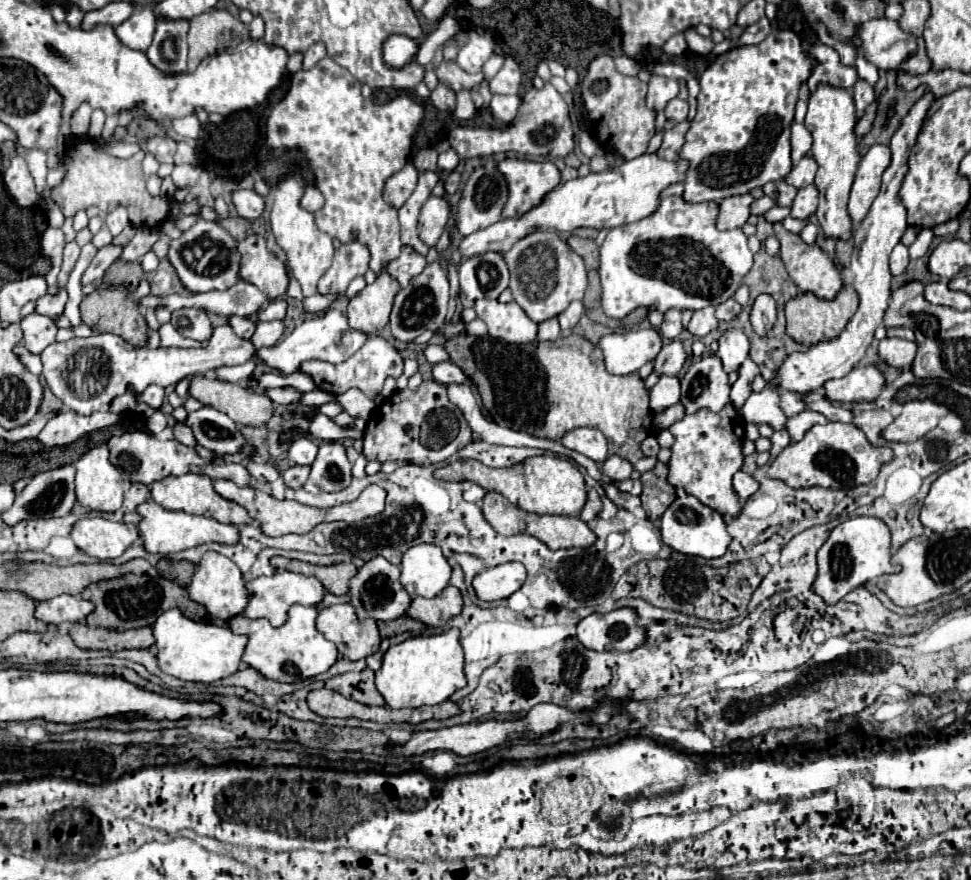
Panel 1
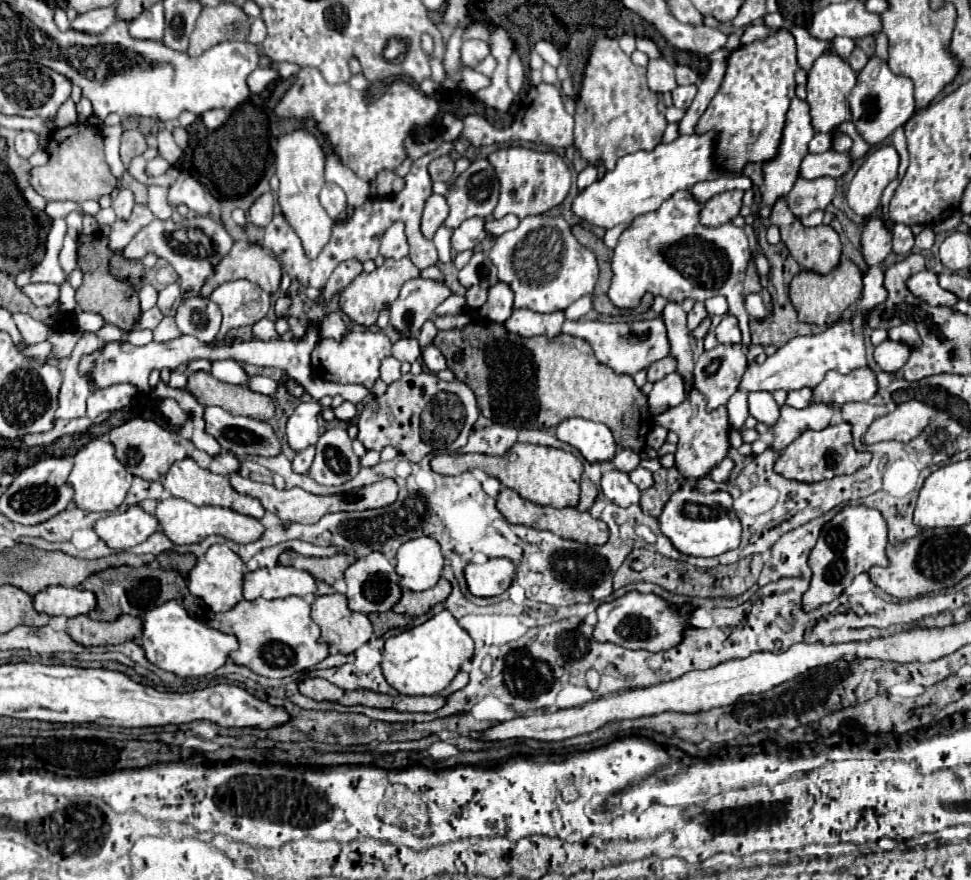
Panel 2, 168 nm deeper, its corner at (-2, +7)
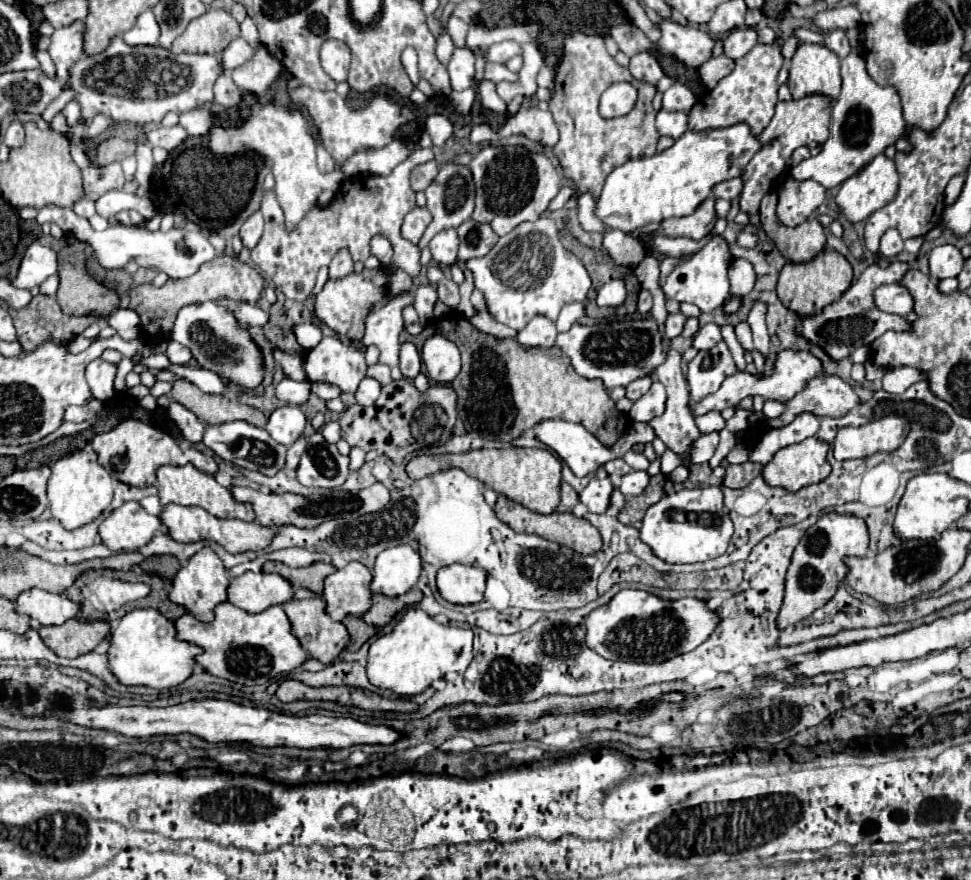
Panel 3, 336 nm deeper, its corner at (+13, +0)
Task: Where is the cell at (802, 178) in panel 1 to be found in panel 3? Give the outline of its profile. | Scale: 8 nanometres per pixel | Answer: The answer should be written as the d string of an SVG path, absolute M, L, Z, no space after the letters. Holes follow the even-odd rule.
M852 49L842 59L842 93L832 107L830 141L826 141L818 155L802 161L790 169L790 175L798 181L814 179L826 189L842 185L848 177L860 173L876 155L898 139L908 139L910 125L902 117L900 97L894 87L880 87L870 79L864 67L864 57L858 49Z

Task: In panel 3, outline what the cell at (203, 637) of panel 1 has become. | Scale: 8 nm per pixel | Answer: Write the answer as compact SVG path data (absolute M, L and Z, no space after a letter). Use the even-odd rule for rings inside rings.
M136 609L126 613L112 629L112 633L108 635L108 665L112 669L112 673L116 675L116 679L122 685L146 685L146 687L154 687L154 689L162 689L162 687L176 687L182 681L186 681L192 675L194 669L194 657L198 653L202 653L200 647L186 643L186 641L178 641L176 639L176 629L174 623L168 621L160 611L156 609Z

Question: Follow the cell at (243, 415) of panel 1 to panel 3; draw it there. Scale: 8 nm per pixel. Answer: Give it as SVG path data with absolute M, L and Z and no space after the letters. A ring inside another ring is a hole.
M186 379L174 381L170 395L172 395L172 401L184 405L206 425L220 425L220 423L228 423L228 421L236 421L236 419L248 421L250 425L256 425L256 427L266 425L266 417L262 411L248 407L248 405L240 403L238 399L202 393L194 383L190 383Z

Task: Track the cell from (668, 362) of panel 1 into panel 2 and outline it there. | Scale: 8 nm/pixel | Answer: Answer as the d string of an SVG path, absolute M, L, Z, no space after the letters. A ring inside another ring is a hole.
M665 356L663 360L657 360L655 364L651 364L647 368L647 378L649 378L649 382L657 382L657 380L661 380L663 376L667 376L667 374L671 374L675 370L677 370L675 358L673 356Z

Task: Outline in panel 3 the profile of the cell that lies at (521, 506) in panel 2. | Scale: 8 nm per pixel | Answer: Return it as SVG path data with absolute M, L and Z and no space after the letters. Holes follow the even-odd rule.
M500 495L498 497L498 503L494 507L496 515L500 521L504 521L506 525L510 525L514 531L518 533L534 533L534 535L540 535L548 541L554 541L554 543L560 543L560 545L566 545L566 547L572 547L576 553L582 553L582 555L592 555L596 551L600 551L602 547L602 537L598 533L598 529L586 521L586 519L578 519L574 517L572 513L550 513L550 515L540 515L540 513L534 513L530 509L526 509L524 505L518 505L514 501L510 501L508 497Z

